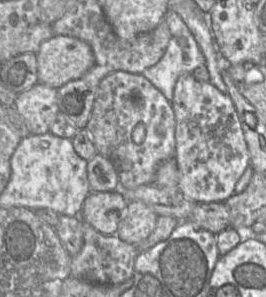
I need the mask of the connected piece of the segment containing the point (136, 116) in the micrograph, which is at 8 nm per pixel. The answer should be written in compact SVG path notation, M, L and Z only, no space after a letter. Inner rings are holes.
M115 71L106 75L99 83L86 130L96 152L113 163L122 190L153 184L160 164L175 157L175 114L171 102L142 74ZM139 123L145 126L145 139L136 144L132 140L132 131Z

